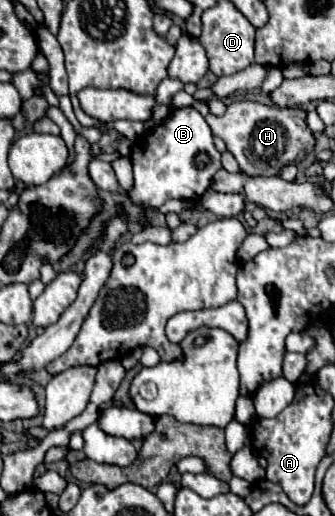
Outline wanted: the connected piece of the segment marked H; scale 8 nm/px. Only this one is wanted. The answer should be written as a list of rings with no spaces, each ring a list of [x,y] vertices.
[[[235,101],[227,107],[223,117],[207,115],[205,119],[213,135],[225,141],[227,151],[233,153],[245,175],[277,177],[287,163],[297,163],[315,145],[313,133],[305,123],[305,111],[301,109],[281,109],[255,101]]]

